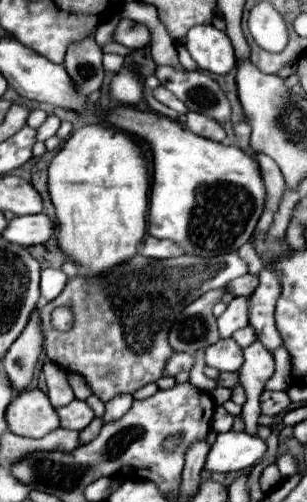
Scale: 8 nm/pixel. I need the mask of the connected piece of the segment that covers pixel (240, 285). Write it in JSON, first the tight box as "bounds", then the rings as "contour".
{"bounds":[227,275,259,295],"contour":[[[243,275],[243,277],[237,277],[237,279],[233,279],[227,287],[231,287],[233,289],[233,295],[251,295],[255,289],[257,289],[257,285],[259,285],[259,277],[255,277],[255,275]]]}

